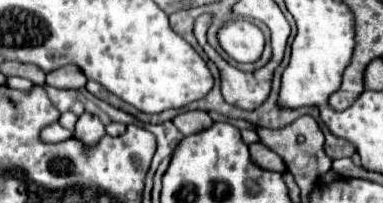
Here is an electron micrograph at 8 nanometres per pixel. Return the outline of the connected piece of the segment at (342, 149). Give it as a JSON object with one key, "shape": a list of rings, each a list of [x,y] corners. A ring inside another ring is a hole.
{"shape":[[[321,122],[319,124],[321,126],[321,130],[323,130],[323,134],[325,134],[325,154],[331,158],[331,160],[337,160],[337,158],[345,158],[345,156],[351,156],[355,150],[353,150],[353,146],[349,146],[345,140],[337,140],[337,136],[333,136],[331,132],[329,132],[329,128]]]}

